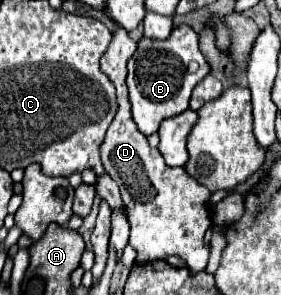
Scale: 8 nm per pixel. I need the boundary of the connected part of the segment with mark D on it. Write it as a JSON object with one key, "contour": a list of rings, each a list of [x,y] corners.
{"contour":[[[116,24],[116,32],[114,38],[110,42],[110,48],[106,50],[106,54],[100,60],[102,70],[108,74],[108,78],[112,80],[112,84],[116,86],[116,94],[118,94],[118,112],[106,132],[106,140],[100,146],[100,154],[102,154],[102,164],[108,172],[108,176],[120,184],[120,192],[122,192],[122,200],[126,204],[126,212],[128,212],[128,222],[130,222],[130,246],[138,252],[138,262],[154,262],[154,260],[164,260],[166,256],[178,256],[186,262],[190,274],[198,274],[206,268],[208,264],[208,256],[210,256],[210,244],[204,242],[204,234],[212,224],[210,218],[210,210],[206,206],[208,198],[210,198],[210,190],[206,190],[206,186],[198,184],[194,178],[190,178],[186,174],[184,168],[170,168],[164,164],[164,158],[160,154],[158,148],[152,148],[146,140],[146,136],[136,128],[134,120],[132,120],[132,112],[130,112],[130,100],[128,100],[128,88],[126,88],[126,62],[128,58],[136,52],[136,42],[128,36],[126,30],[122,30]]]}

